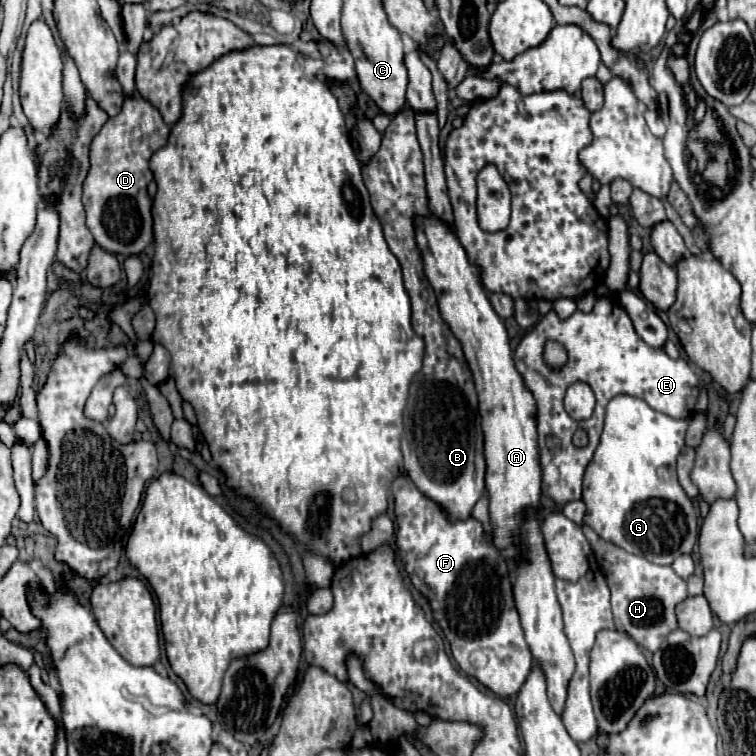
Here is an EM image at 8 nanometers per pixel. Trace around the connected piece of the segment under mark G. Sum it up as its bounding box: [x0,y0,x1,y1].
[583,394,697,564]

